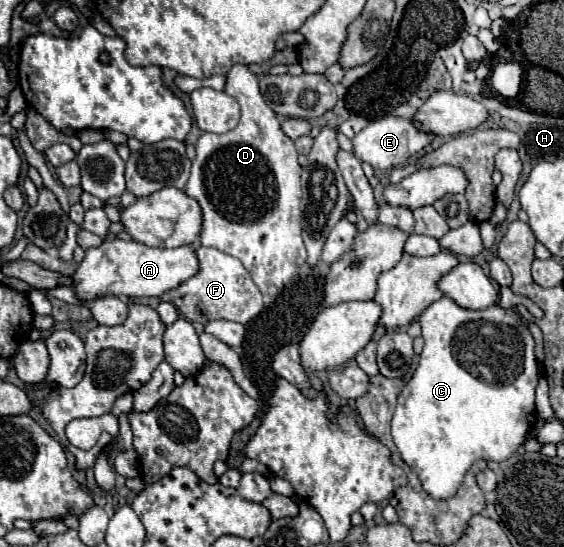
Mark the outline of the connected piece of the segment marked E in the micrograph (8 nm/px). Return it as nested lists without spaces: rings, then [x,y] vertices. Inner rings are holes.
[[[385,116],[385,118],[369,122],[369,126],[363,128],[359,134],[355,134],[351,138],[351,142],[353,142],[353,152],[361,162],[371,164],[373,168],[387,170],[387,168],[405,164],[413,154],[417,154],[421,148],[425,148],[433,138],[435,138],[433,134],[425,134],[425,132],[417,130],[411,120]]]

